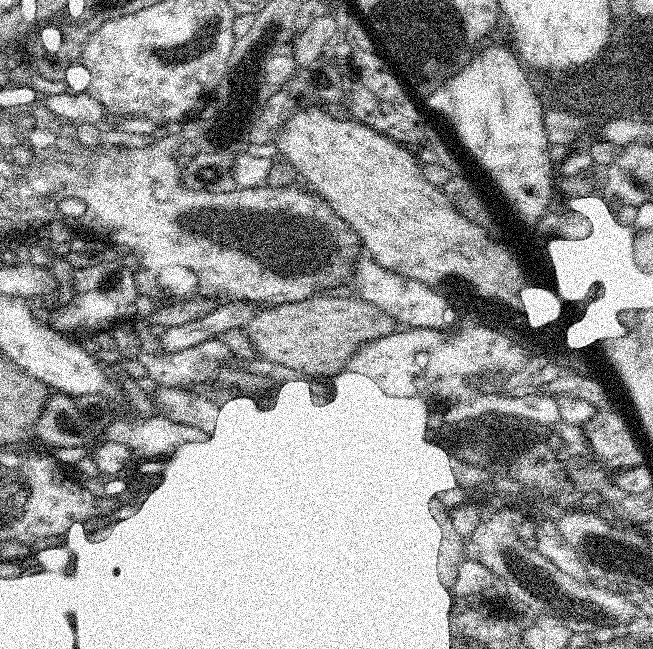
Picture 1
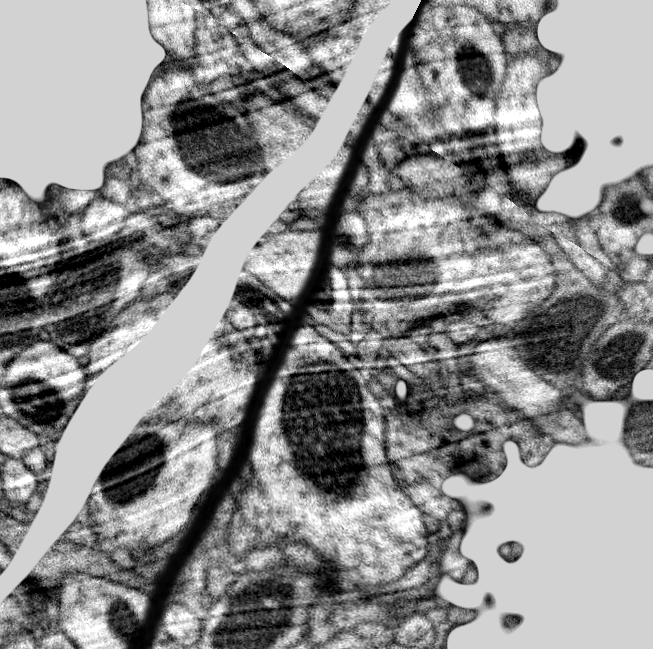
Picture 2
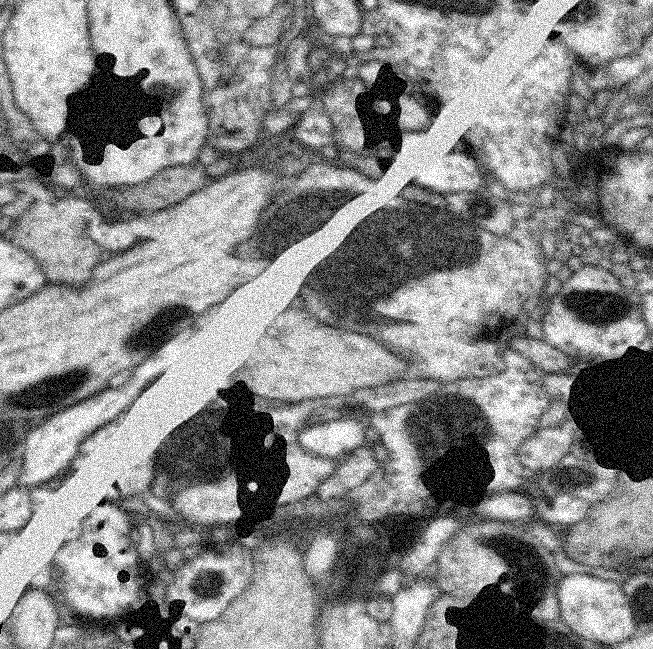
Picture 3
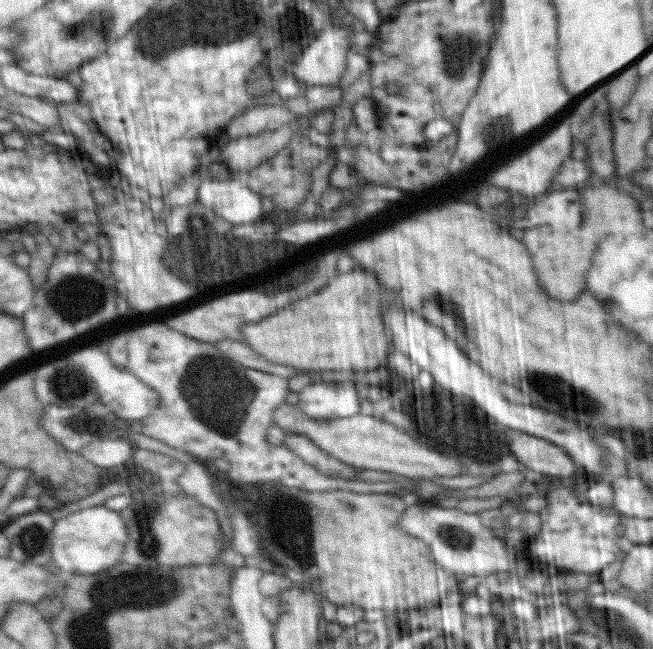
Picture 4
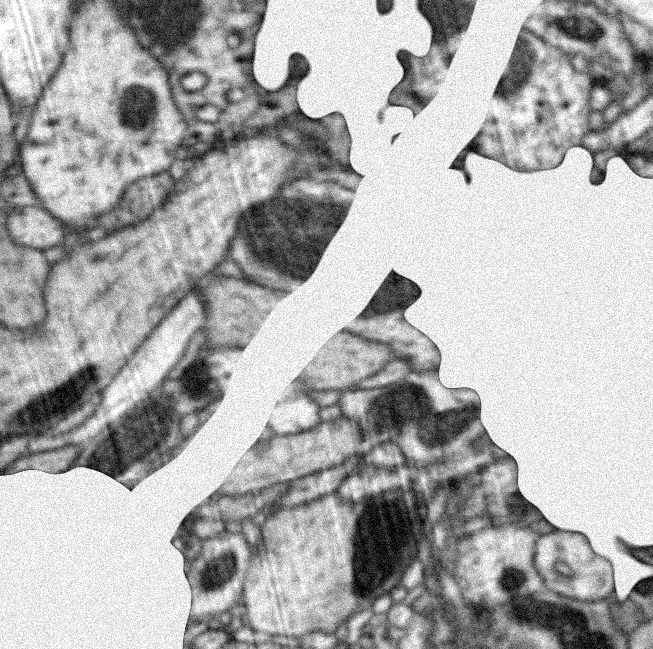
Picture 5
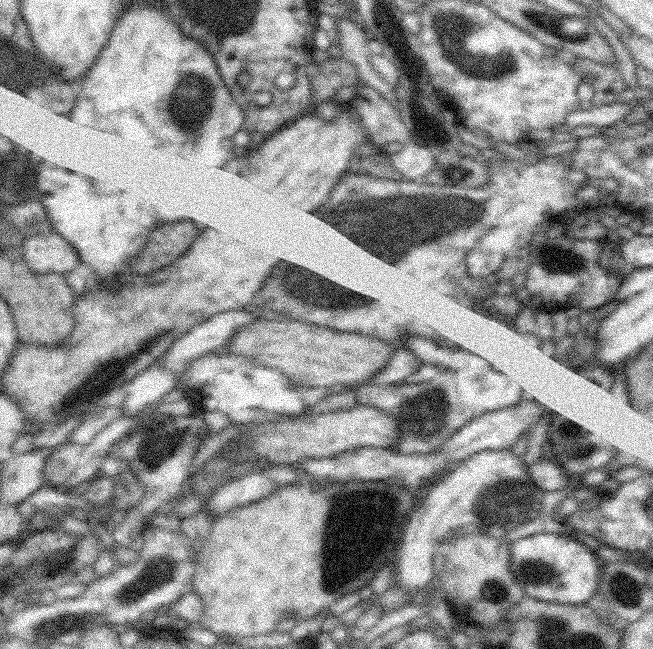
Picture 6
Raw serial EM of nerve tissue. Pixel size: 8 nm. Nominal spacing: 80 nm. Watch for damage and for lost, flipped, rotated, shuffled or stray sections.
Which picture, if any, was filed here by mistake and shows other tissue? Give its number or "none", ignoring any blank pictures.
2

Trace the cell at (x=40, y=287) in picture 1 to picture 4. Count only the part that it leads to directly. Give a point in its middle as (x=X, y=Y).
(x=0, y=278)

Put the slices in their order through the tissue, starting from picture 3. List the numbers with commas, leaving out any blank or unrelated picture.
3, 4, 5, 6, 1

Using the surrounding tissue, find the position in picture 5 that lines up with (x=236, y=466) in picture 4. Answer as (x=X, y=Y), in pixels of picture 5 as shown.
(x=420, y=486)

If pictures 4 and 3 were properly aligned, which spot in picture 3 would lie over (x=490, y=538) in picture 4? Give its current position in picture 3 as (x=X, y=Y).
(x=173, y=585)

